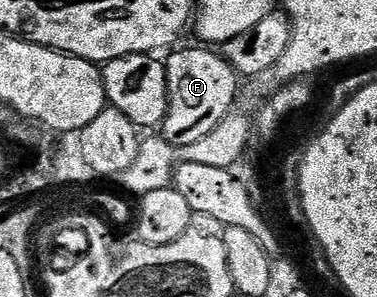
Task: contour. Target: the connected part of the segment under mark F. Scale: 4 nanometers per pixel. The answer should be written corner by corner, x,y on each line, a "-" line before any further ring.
205,46
186,47
183,51
174,49
169,52
170,59
165,60
166,80
168,81
168,109
160,124
161,138
167,143
179,149
191,147
196,141
208,137
220,121
224,121
227,115
235,110
234,102
238,99
238,83
240,77
228,65
217,50
207,49

